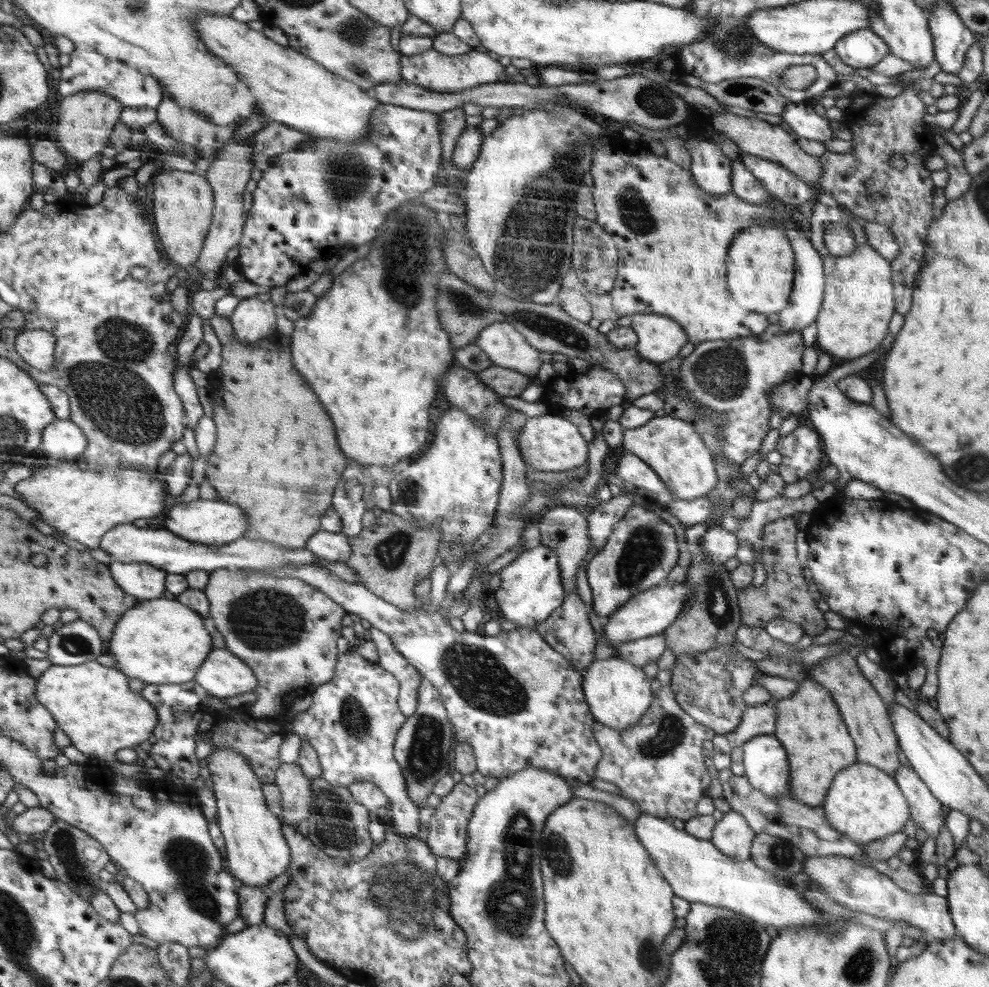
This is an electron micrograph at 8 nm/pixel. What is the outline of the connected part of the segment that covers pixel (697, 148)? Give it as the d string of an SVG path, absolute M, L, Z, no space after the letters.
M710 140L684 141L691 156L690 172L704 192L725 195L732 193L732 160Z

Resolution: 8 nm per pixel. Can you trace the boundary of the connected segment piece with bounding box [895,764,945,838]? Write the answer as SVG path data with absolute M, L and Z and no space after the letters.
M909 764L899 766L895 780L906 795L906 800L909 800L914 824L923 828L927 836L936 838L945 820L944 805L930 792L927 784L919 779Z

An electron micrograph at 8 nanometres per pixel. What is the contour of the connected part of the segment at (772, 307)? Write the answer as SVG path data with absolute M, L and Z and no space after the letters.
M751 226L739 232L734 238L734 252L730 252L730 289L734 298L750 312L773 316L788 306L788 296L792 296L792 286L796 284L796 256L791 240L782 228Z

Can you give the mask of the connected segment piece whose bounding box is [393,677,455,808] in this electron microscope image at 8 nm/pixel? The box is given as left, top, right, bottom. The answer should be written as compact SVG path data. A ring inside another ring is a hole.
M421 677L421 688L418 692L418 705L412 716L406 717L396 740L396 750L393 754L398 765L405 774L405 785L408 788L409 799L418 808L430 806L427 803L434 785L443 777L452 773L452 750L454 748L454 729L448 720L447 712L440 700L438 690Z

